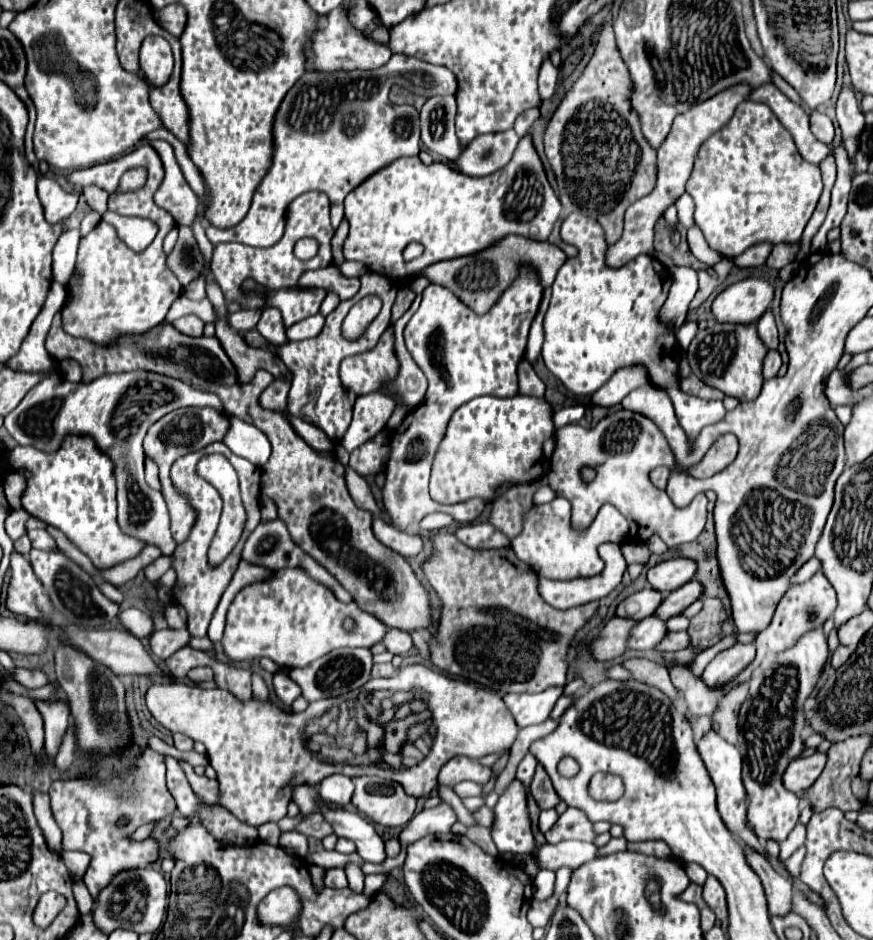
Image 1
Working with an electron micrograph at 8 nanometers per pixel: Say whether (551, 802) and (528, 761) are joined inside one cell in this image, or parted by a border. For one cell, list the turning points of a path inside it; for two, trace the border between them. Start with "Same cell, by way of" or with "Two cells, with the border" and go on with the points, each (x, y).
Two cells, with the border (530, 794), (531, 782), (533, 781), (538, 764)

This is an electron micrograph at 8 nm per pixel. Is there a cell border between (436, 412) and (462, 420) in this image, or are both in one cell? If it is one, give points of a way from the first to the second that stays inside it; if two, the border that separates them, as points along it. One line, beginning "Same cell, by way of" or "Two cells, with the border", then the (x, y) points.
Two cells, with the border (441, 443), (449, 420), (453, 417), (453, 412), (456, 412), (459, 406), (465, 405), (473, 400), (473, 398), (478, 398)

